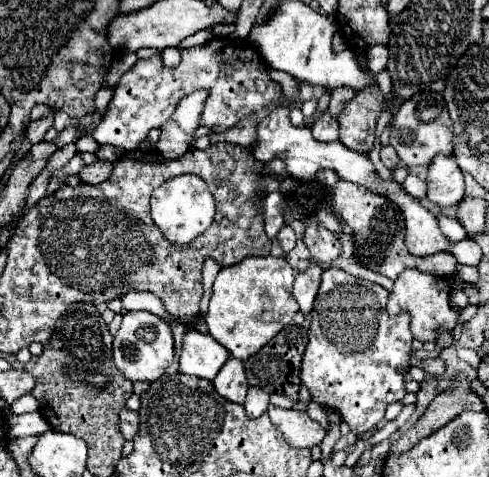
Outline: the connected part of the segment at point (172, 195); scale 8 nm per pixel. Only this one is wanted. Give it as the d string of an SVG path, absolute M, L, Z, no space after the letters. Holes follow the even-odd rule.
M174 177L165 182L161 188L152 192L150 213L158 230L172 244L188 244L214 220L214 198L207 184L200 177ZM193 180L193 181L191 181ZM193 182L193 183L192 183Z

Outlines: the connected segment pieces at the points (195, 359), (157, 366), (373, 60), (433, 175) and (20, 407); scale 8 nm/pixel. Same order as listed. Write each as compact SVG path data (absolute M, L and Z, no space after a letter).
M190 330L180 350L180 372L212 380L228 358L230 352L210 334Z
M148 310L124 312L120 330L114 336L114 362L118 370L132 382L154 382L158 380L174 358L174 340L166 320L154 316Z
M378 44L378 46L370 46L366 50L366 58L368 58L368 64L374 72L382 72L386 68L386 62L388 62L388 50L386 50L386 44Z
M436 156L428 164L428 200L440 208L456 206L464 196L464 176L454 156Z
M24 394L22 398L18 398L12 406L10 406L10 410L14 412L14 414L24 414L24 412L34 412L34 410L38 410L38 402L34 400L34 396L32 394Z

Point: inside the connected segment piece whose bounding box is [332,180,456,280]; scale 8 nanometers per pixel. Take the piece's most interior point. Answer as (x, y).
(378, 225)

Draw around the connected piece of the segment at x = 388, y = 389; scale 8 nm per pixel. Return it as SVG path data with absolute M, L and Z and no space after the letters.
M328 268L322 274L320 290L314 308L310 312L312 324L308 332L306 352L302 356L300 380L308 388L312 400L318 402L322 408L340 412L342 420L348 422L350 430L356 436L362 436L364 432L372 430L384 418L386 406L392 402L400 402L406 396L404 374L410 368L410 356L412 356L410 316L398 314L390 318L390 314L386 314L386 302L388 302L388 290L384 290L382 286L374 282L366 282L362 278L354 278L344 270Z

